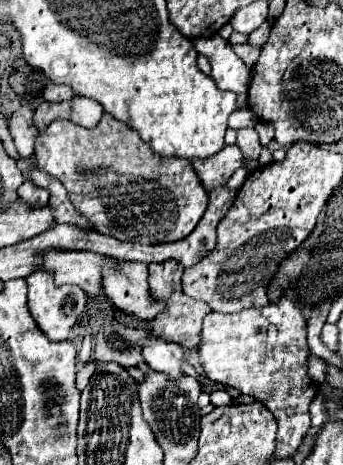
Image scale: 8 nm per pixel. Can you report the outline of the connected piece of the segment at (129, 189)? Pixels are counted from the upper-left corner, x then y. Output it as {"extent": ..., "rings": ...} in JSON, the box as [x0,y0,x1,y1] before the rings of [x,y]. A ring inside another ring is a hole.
{"extent":[34,113,208,245],"rings":[[[108,113],[102,115],[94,129],[80,127],[68,119],[54,119],[48,129],[40,131],[34,157],[36,167],[42,173],[50,173],[66,187],[72,205],[92,223],[94,229],[120,241],[148,245],[180,241],[192,233],[208,205],[208,193],[200,187],[200,179],[196,179],[192,163],[184,163],[182,159],[160,159],[132,127]]]}

